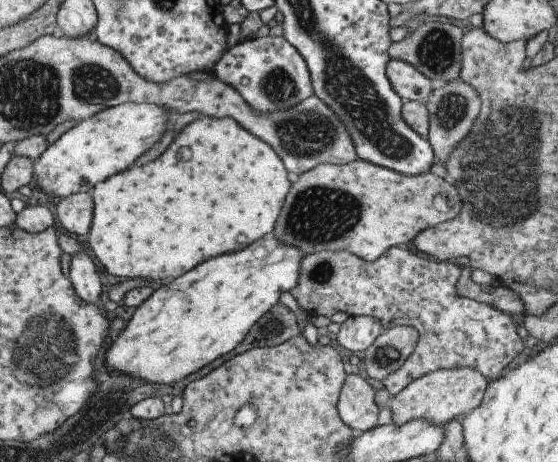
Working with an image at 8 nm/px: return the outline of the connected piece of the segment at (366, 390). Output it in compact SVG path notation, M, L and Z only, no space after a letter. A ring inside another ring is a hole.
M346 375L336 405L341 422L355 434L376 426L380 409L374 401L374 391L359 375Z

